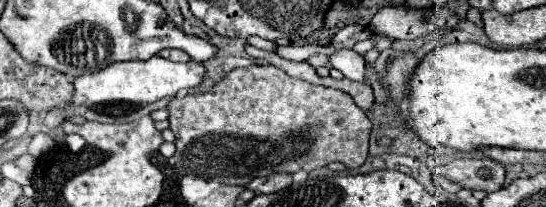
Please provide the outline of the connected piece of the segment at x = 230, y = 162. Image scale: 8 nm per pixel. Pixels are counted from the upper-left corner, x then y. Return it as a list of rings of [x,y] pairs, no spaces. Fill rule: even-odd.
[[[251,64],[247,68],[235,68],[231,70],[221,82],[215,84],[215,92],[195,92],[195,94],[187,94],[187,96],[179,96],[173,98],[169,104],[169,124],[171,124],[171,132],[175,134],[175,146],[177,146],[177,154],[175,154],[175,168],[179,174],[193,174],[199,176],[203,180],[215,180],[221,184],[231,184],[231,186],[245,186],[247,182],[251,182],[251,178],[257,176],[269,176],[271,172],[311,172],[315,168],[327,166],[329,162],[343,162],[347,168],[357,168],[365,162],[365,158],[369,156],[367,148],[369,148],[369,134],[371,134],[371,122],[365,116],[365,112],[353,102],[353,98],[341,90],[335,88],[327,88],[327,86],[317,86],[317,84],[309,84],[297,78],[291,78],[287,72],[275,68],[275,66],[261,66],[261,64]]]

